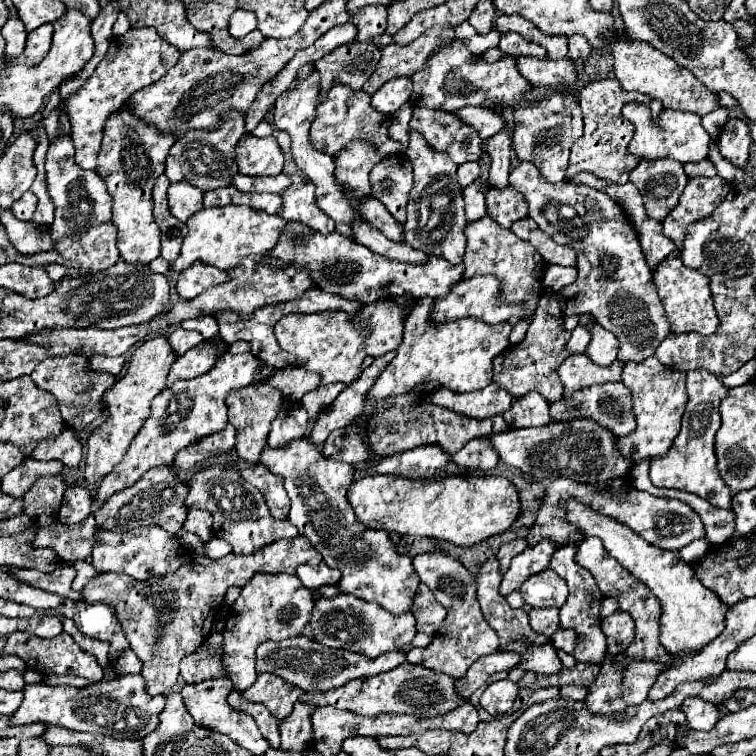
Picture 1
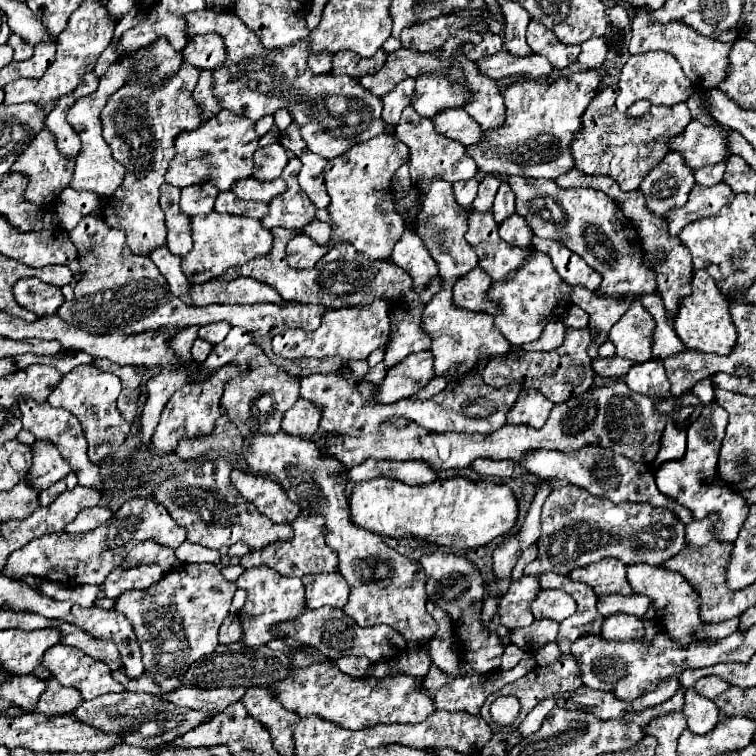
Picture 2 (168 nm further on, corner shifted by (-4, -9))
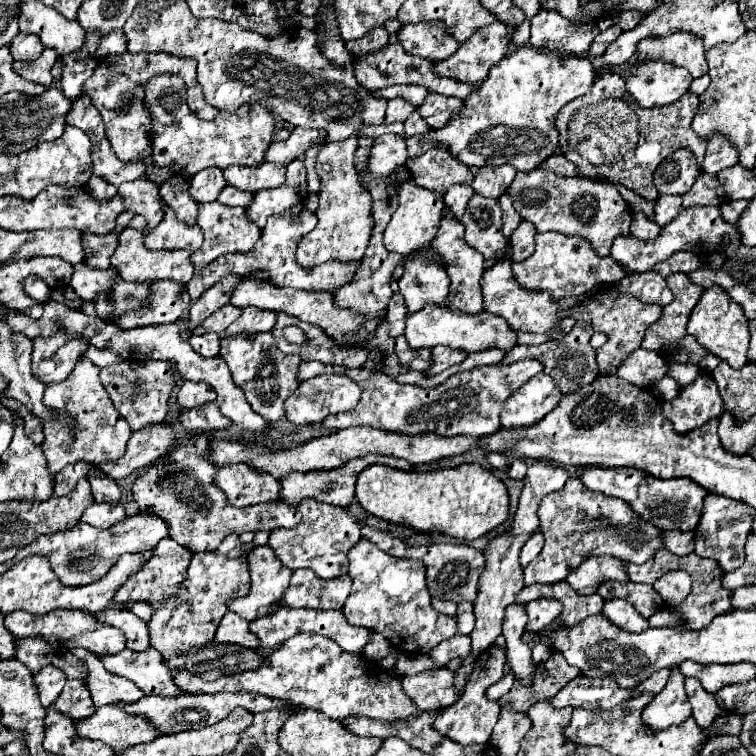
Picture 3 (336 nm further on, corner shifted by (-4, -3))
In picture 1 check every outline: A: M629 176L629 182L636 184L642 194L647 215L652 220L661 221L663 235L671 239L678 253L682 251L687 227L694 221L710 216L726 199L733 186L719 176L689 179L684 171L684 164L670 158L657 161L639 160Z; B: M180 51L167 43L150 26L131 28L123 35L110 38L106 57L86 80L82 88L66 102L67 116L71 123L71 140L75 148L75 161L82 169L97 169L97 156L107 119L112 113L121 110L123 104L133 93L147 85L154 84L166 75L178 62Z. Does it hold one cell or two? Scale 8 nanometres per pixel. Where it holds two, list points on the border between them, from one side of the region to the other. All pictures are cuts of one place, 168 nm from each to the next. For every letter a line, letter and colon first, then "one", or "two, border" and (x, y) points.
A: two, border (689, 179), (677, 203), (661, 222)
B: one

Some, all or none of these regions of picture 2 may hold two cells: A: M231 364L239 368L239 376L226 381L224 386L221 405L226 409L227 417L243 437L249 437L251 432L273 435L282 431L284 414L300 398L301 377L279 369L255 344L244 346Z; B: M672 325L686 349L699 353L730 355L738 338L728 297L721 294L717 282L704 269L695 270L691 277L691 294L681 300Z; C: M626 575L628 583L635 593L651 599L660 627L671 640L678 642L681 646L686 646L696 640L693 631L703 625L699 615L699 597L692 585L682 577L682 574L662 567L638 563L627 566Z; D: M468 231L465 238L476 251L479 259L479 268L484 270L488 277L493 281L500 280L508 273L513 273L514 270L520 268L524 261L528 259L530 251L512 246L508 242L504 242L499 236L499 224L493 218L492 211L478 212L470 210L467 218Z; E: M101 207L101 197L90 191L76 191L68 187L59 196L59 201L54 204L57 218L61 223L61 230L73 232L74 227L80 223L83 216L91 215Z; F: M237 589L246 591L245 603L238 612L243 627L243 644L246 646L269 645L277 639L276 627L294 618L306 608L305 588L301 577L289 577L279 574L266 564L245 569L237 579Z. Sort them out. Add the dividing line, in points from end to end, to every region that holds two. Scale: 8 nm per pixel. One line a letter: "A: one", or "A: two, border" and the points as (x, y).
A: one
B: one
C: one
D: one
E: one
F: one

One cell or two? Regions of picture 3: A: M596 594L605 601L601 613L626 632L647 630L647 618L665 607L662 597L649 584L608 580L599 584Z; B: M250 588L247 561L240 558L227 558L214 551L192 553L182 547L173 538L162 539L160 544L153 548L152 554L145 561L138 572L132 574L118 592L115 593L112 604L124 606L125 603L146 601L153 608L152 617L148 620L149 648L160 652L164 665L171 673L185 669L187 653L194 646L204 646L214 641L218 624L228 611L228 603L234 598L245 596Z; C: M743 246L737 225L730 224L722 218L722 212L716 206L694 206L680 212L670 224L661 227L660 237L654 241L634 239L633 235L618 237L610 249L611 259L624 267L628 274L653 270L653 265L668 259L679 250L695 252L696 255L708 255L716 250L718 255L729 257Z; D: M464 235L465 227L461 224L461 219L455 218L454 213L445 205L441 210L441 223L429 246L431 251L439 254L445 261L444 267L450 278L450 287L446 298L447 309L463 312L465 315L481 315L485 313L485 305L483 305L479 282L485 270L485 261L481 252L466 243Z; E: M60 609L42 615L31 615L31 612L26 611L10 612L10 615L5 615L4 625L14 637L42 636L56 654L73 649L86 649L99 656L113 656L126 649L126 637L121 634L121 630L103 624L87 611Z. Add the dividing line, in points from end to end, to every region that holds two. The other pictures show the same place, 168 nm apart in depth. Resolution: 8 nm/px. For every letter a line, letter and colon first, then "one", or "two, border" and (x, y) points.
A: two, border (605, 601), (614, 597), (625, 599), (646, 619)
B: two, border (193, 553), (176, 591), (172, 595), (165, 597), (154, 609)
C: one
D: one
E: one

